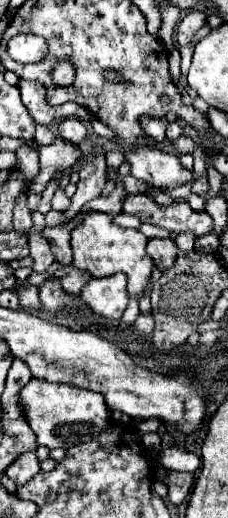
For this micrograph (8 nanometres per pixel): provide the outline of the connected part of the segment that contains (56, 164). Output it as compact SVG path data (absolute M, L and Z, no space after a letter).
M57 137L51 145L37 145L37 147L39 147L40 170L33 180L35 183L32 183L30 187L33 193L41 193L57 171L69 169L83 155L79 147L75 147L73 143L61 137Z

